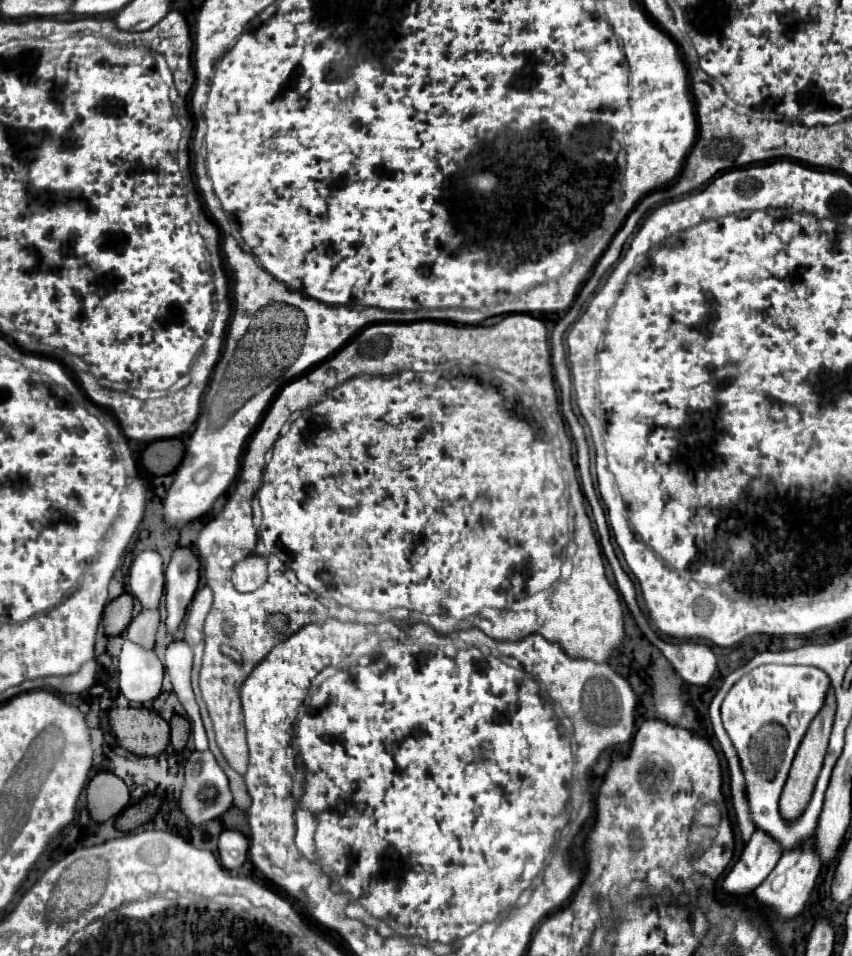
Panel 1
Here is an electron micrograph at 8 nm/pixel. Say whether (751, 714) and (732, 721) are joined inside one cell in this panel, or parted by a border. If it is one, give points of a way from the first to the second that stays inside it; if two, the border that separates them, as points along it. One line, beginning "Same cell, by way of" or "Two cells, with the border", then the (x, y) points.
Same cell, by way of (742, 720)

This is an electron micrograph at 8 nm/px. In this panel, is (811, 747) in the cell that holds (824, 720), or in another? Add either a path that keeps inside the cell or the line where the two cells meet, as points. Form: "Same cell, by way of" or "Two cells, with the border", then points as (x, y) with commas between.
Same cell, by way of (823, 740)

